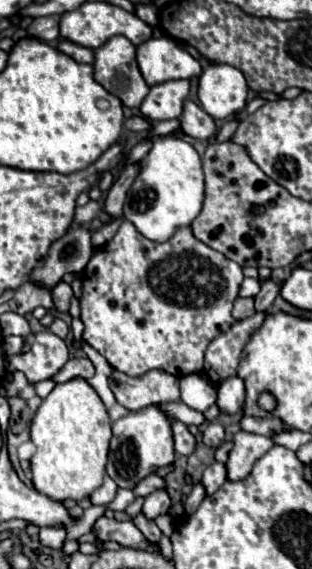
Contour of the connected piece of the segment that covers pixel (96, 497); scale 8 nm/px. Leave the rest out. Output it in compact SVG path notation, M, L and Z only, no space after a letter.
M106 476L106 478L104 478L104 484L90 496L90 500L92 500L92 504L96 504L96 506L106 506L106 504L110 504L110 502L116 498L116 492L118 492L116 482L114 482L110 476Z

